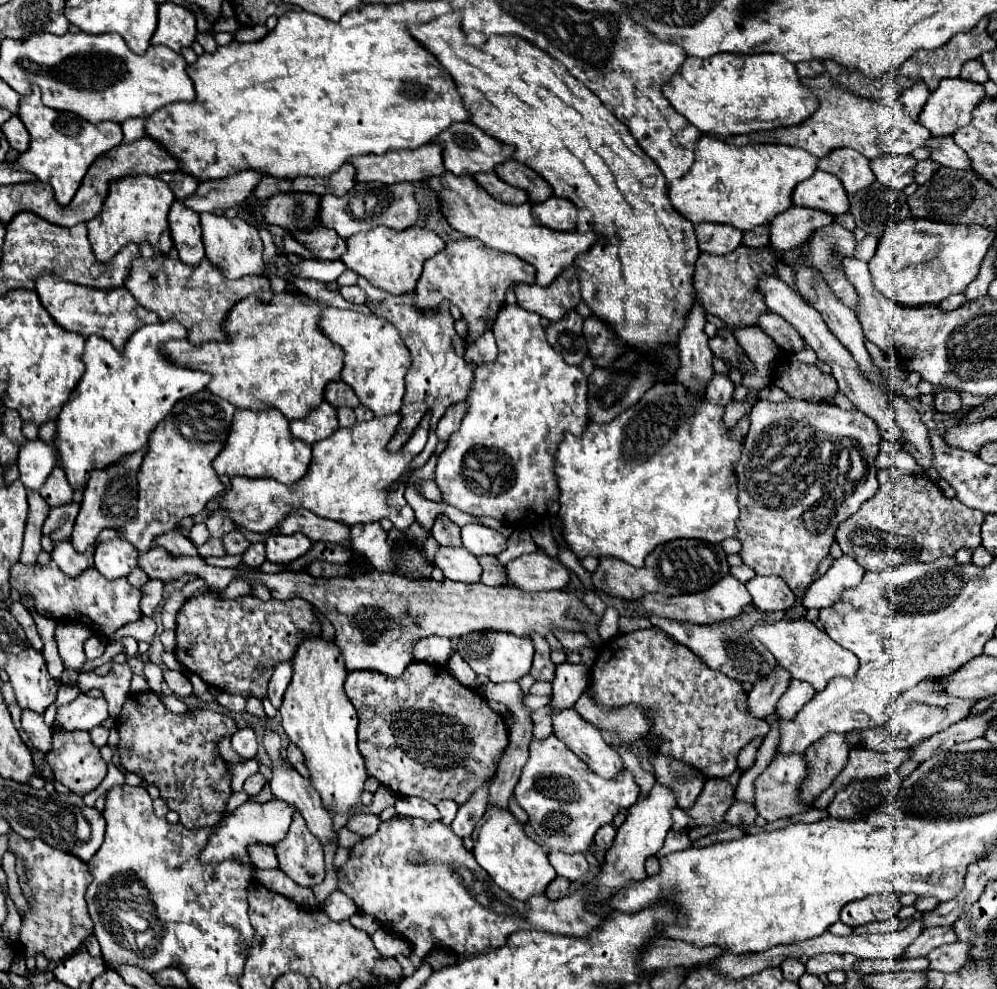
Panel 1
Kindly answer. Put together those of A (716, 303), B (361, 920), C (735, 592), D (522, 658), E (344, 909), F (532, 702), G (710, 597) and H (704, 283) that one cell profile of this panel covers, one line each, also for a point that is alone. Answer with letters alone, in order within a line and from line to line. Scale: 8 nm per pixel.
A H
B
C G
D
E
F

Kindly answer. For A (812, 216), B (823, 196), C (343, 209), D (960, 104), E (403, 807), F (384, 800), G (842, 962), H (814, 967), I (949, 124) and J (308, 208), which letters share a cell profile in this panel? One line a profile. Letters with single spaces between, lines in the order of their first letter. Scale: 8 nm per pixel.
A
B
C
D I
E
F
G H
J

